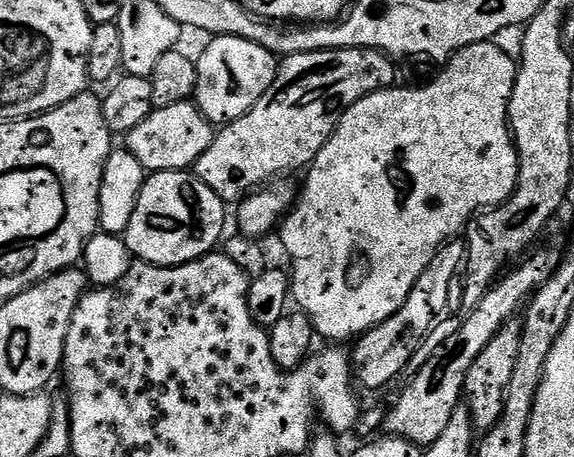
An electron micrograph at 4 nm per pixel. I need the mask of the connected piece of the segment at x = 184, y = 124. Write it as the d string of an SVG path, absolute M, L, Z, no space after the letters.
M192 100L177 102L175 106L153 108L143 122L126 133L126 151L142 162L145 173L183 172L191 169L210 150L214 125L200 113L200 107Z

